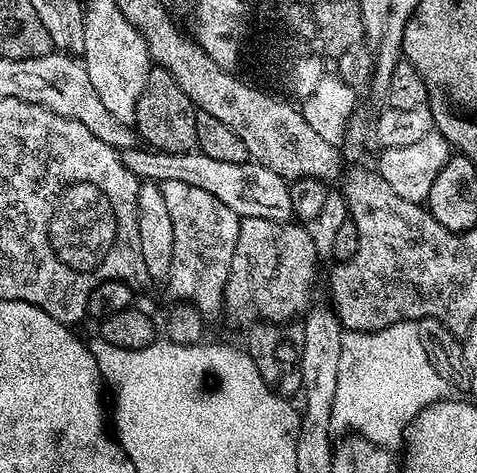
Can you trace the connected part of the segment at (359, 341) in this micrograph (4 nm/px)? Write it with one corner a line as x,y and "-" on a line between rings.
400,321
391,327
383,327
377,329
374,333
354,333
352,331
345,331
342,335
342,350
339,354
339,375
335,383
335,399
333,400
333,424
332,428
349,429
345,431
352,431
356,436
365,437
371,443
381,446
383,449
390,451
396,450
404,442
405,434
410,423
417,414
427,408
431,403
442,400
446,396
447,391
450,392
451,386
449,382
443,379
443,375
439,375
439,371
435,371
435,367
431,367
431,359
427,359
427,351
423,351
423,343
419,343
419,331
417,330
417,322
415,321

